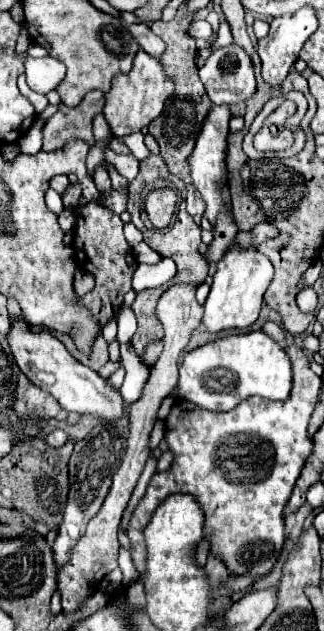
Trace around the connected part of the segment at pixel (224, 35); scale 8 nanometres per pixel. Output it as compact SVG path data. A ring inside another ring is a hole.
M223 20L223 22L221 22L221 28L219 28L219 38L217 38L217 44L215 44L215 48L213 48L213 50L221 48L221 46L227 46L227 44L231 44L231 42L233 42L231 28L229 28L229 24Z

